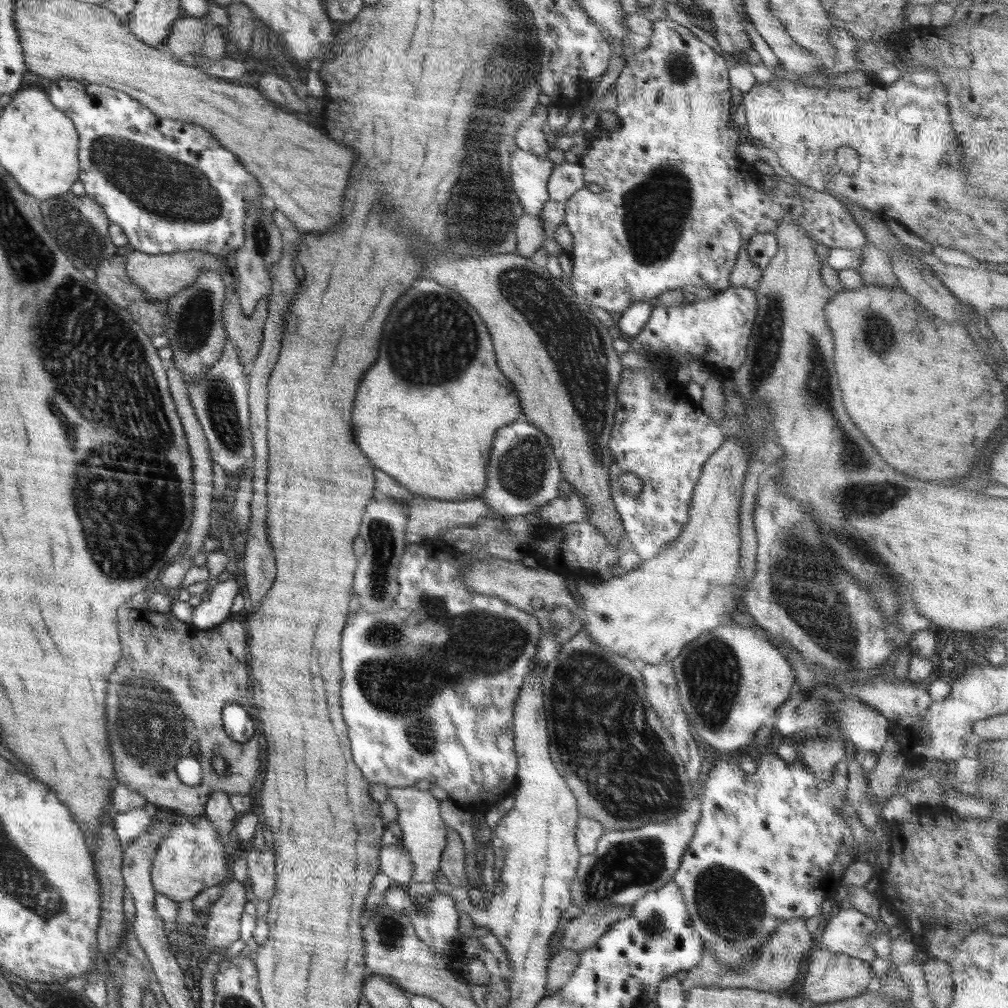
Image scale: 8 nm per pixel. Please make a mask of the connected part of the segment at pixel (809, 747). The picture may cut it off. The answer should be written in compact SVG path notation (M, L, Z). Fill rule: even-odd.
M828 737L826 742L806 740L800 744L798 752L802 754L803 764L817 777L830 781L835 767L845 760L850 742L845 737Z

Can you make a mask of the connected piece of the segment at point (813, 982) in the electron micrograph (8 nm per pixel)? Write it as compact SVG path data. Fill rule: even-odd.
M820 948L809 951L807 959L808 973L804 978L804 996L812 1002L817 1002L818 1005L858 996L874 986L875 973L868 961Z

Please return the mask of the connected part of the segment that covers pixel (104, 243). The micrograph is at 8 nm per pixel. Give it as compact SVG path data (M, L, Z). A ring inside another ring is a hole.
M68 192L40 202L40 210L44 216L44 226L50 232L50 236L54 238L54 242L58 244L58 248L70 260L78 260L78 262L74 262L76 268L88 266L86 270L92 273L102 260L116 255L117 247L111 242L109 236L110 222L102 207L94 199L86 195L80 196Z

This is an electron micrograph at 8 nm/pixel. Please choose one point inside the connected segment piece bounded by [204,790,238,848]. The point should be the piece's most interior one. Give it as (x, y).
(218, 809)

